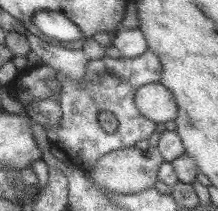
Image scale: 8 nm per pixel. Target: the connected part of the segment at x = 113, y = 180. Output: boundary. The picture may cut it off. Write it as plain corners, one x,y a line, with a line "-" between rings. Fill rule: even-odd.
148,145
145,150
140,150
132,146
104,154
88,172
97,182
97,186
120,194
136,194
153,187
153,184
157,181
159,166
164,161
157,147

